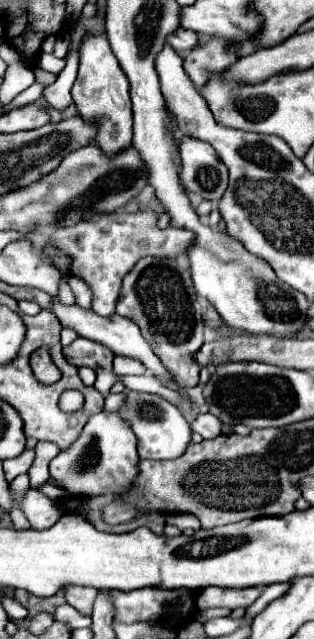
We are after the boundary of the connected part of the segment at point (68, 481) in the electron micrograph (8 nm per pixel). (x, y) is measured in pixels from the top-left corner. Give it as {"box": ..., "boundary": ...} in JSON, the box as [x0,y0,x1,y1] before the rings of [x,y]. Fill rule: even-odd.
{"box":[50,412,140,496],"boundary":[[[98,412],[88,420],[80,438],[50,462],[50,476],[74,496],[124,494],[134,488],[138,462],[140,456],[136,450],[136,436],[128,424],[116,412]]]}

